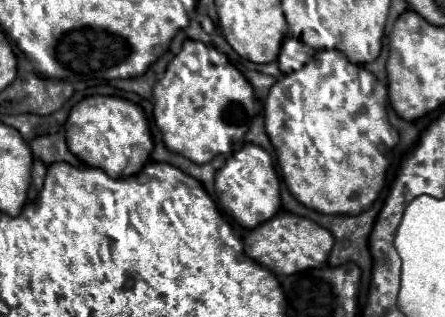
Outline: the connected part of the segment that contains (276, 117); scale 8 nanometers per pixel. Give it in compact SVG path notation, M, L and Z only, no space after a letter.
M335 49L317 51L307 65L279 77L271 87L263 109L265 131L275 147L276 158L289 191L305 207L327 215L359 215L377 199L385 183L391 151L399 143L399 133L391 127L385 107L371 101L375 87L377 79L371 72L362 65L349 62L341 51Z

